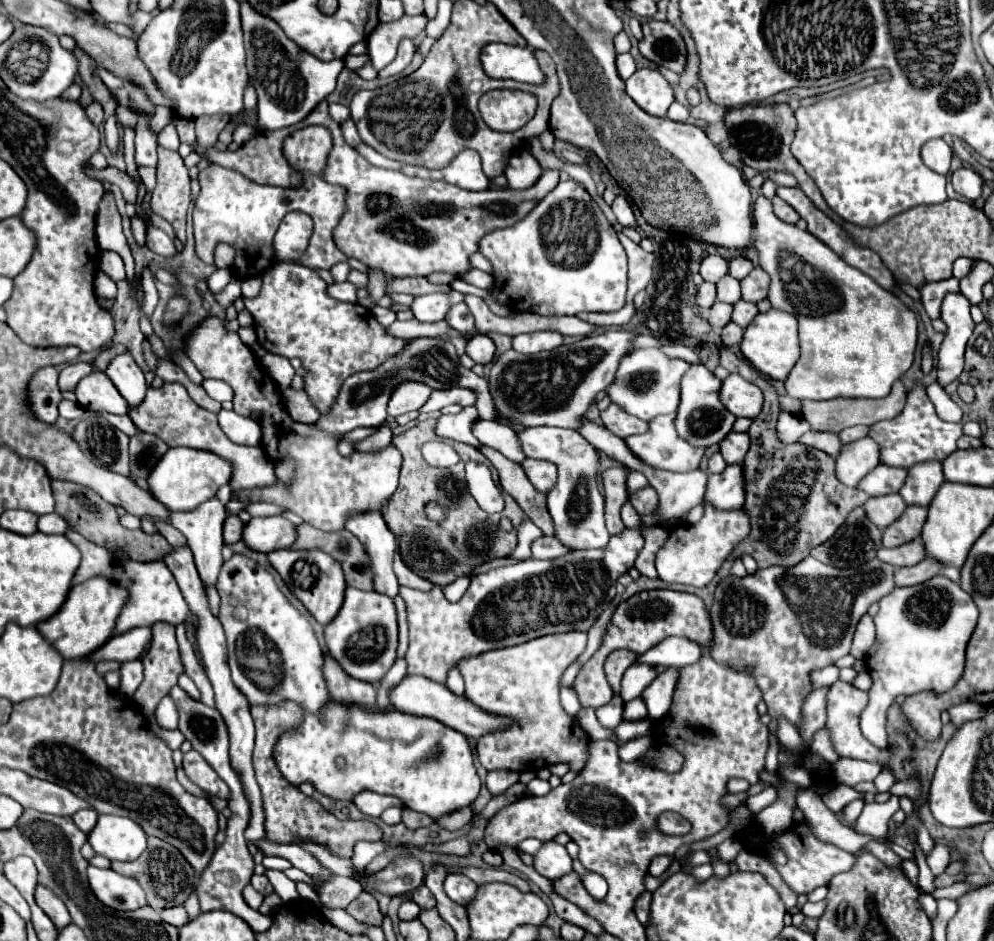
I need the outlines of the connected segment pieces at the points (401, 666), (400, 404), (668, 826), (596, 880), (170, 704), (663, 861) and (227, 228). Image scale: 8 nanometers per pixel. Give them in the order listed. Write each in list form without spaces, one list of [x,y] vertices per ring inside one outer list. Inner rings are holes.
[[[397,658],[397,662],[391,666],[391,670],[387,672],[387,676],[383,676],[383,680],[379,682],[379,690],[377,690],[377,709],[384,711],[389,706],[389,690],[407,674],[407,662],[403,658]]]
[[[413,380],[399,382],[391,392],[387,412],[389,416],[397,418],[409,410],[419,410],[427,402],[429,394],[431,394],[431,388],[423,382],[413,382]]]
[[[665,812],[658,818],[658,827],[664,834],[684,836],[691,832],[691,824],[677,813]]]
[[[578,859],[573,860],[573,870],[581,876],[586,890],[589,894],[593,894],[597,900],[599,900],[603,894],[607,894],[607,882],[605,882],[605,879],[601,875],[587,870]]]
[[[169,695],[160,701],[154,715],[160,727],[167,730],[175,730],[178,728],[179,716],[177,708]]]
[[[657,856],[651,861],[648,873],[654,877],[659,877],[668,869],[672,861],[669,856]]]
[[[305,126],[301,130],[291,132],[283,140],[283,154],[291,168],[303,176],[299,188],[279,188],[279,186],[261,186],[245,178],[243,174],[223,168],[219,164],[209,164],[209,168],[199,172],[201,194],[193,208],[193,233],[197,256],[206,264],[214,264],[214,252],[217,242],[229,242],[235,248],[233,272],[239,276],[261,274],[275,262],[273,252],[273,234],[281,224],[281,214],[291,210],[305,212],[313,218],[315,230],[299,264],[315,270],[329,270],[337,262],[347,262],[347,256],[335,248],[331,232],[343,212],[343,188],[331,186],[323,180],[323,172],[327,166],[327,156],[331,152],[331,132],[325,126]],[[239,250],[243,250],[243,258],[239,258]]]

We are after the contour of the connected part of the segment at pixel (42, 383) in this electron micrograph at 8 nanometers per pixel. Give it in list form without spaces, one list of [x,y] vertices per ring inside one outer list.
[[[47,366],[35,372],[31,380],[31,406],[35,416],[43,422],[55,422],[59,416],[57,406],[63,400],[63,394],[57,386],[57,376],[59,372],[53,366]]]

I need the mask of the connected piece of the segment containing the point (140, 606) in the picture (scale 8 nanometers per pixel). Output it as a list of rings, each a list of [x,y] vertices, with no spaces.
[[[67,532],[65,536],[81,552],[81,564],[71,582],[73,586],[81,584],[83,580],[95,578],[95,576],[105,576],[107,580],[111,580],[113,584],[119,584],[121,588],[125,588],[129,592],[129,598],[117,616],[113,634],[121,634],[121,630],[131,630],[135,626],[151,626],[153,622],[169,622],[169,624],[177,626],[183,620],[191,618],[195,624],[195,618],[191,616],[191,612],[179,592],[179,586],[175,584],[175,578],[171,576],[171,570],[165,566],[165,562],[143,564],[143,562],[133,562],[133,560],[119,560],[111,550],[89,542],[85,536],[81,536],[77,532]]]

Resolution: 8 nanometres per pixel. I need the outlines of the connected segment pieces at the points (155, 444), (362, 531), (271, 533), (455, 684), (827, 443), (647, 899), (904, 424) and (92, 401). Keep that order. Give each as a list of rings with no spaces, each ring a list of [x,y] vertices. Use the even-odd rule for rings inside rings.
[[[139,432],[139,436],[131,438],[129,454],[131,454],[131,474],[133,480],[145,480],[153,470],[157,460],[169,450],[169,446],[153,434]]]
[[[367,512],[353,516],[347,520],[345,528],[353,532],[371,562],[371,572],[373,572],[373,590],[379,594],[385,594],[389,598],[397,596],[397,576],[393,572],[393,558],[397,552],[397,542],[395,536],[387,530],[387,524],[381,518],[381,512]]]
[[[253,518],[243,528],[243,542],[253,552],[275,552],[281,548],[291,548],[295,540],[295,526],[281,518]]]
[[[453,667],[448,674],[446,686],[456,695],[464,694],[464,681],[457,667]]]
[[[807,432],[799,438],[799,444],[807,444],[807,446],[813,446],[817,450],[823,450],[827,452],[829,456],[837,458],[839,456],[839,450],[841,450],[841,440],[837,434],[829,434],[829,432]]]
[[[643,892],[643,896],[639,896],[635,902],[635,914],[641,916],[643,924],[647,924],[649,920],[649,904],[651,904],[651,892]]]
[[[919,380],[907,392],[907,402],[899,416],[869,426],[869,438],[873,438],[879,444],[881,464],[887,466],[889,462],[907,462],[907,464],[891,464],[897,468],[909,468],[911,464],[923,462],[923,460],[941,462],[957,450],[957,440],[961,436],[963,436],[963,424],[951,424],[951,422],[941,420],[935,412],[933,402],[929,400],[929,396],[925,392],[925,384]]]
[[[91,372],[89,376],[85,376],[77,384],[75,394],[77,394],[77,402],[89,412],[95,412],[95,414],[101,414],[101,412],[127,414],[129,412],[127,402],[117,392],[109,376],[105,376],[105,372]]]

